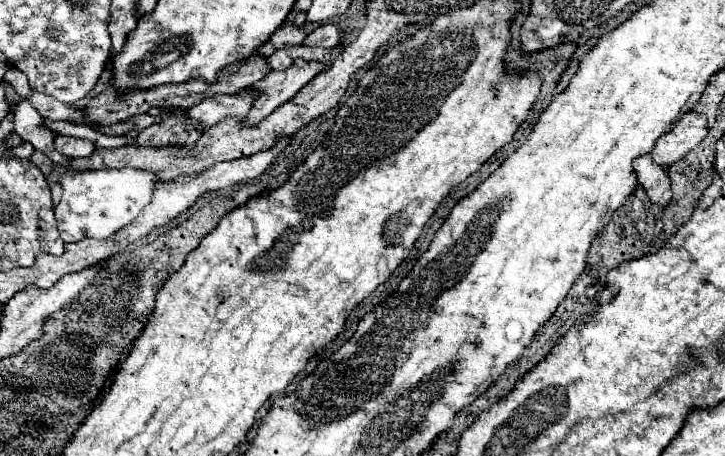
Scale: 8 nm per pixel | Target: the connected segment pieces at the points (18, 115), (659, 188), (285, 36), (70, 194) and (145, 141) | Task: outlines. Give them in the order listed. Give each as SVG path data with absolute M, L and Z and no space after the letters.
M23 99L15 111L15 131L19 133L19 137L23 141L27 141L35 149L43 151L55 165L69 163L67 157L61 157L61 153L57 153L53 149L55 135L43 127L43 117L33 109L33 105L29 105L27 99Z
M643 155L633 161L633 169L637 175L637 181L645 187L645 193L649 201L657 207L665 207L671 199L671 185L669 175L659 165L653 165L649 155Z
M285 23L281 29L277 29L269 37L269 41L265 45L261 45L261 49L257 49L257 53L261 53L263 57L269 57L285 45L303 45L305 37L307 37L307 33L303 29L297 29L293 23Z
M105 169L105 171L79 171L69 173L61 181L63 197L55 207L57 229L65 243L81 239L107 239L117 229L131 223L137 213L149 203L155 185L153 173L139 169Z
M175 109L175 115L169 115L159 125L151 125L143 129L137 137L141 145L147 147L181 147L181 149L193 149L195 143L201 137L201 129L191 127L189 121L185 121L185 111Z

